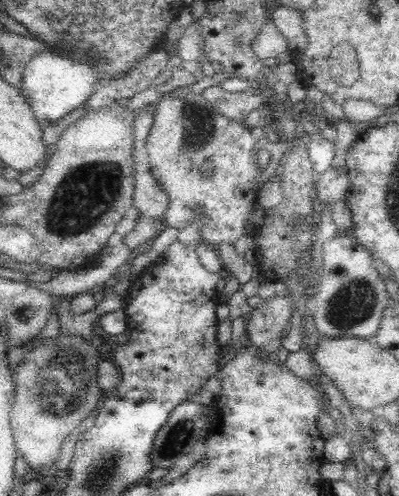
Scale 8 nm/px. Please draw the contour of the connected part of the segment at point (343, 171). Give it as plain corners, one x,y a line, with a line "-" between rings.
330,166
324,173
317,175
313,194
319,202
335,204
341,201
349,187
347,166
333,169

